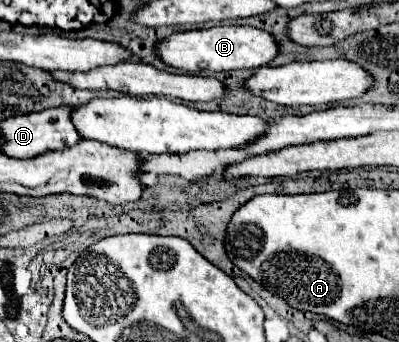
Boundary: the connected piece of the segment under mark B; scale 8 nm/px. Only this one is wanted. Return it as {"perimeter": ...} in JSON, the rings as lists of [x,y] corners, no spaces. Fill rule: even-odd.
{"perimeter":[[[213,26],[201,30],[173,32],[155,46],[155,54],[161,58],[163,64],[181,68],[185,72],[199,72],[199,70],[229,72],[243,68],[255,70],[259,66],[267,66],[275,58],[277,50],[279,46],[271,34],[251,26]]]}

